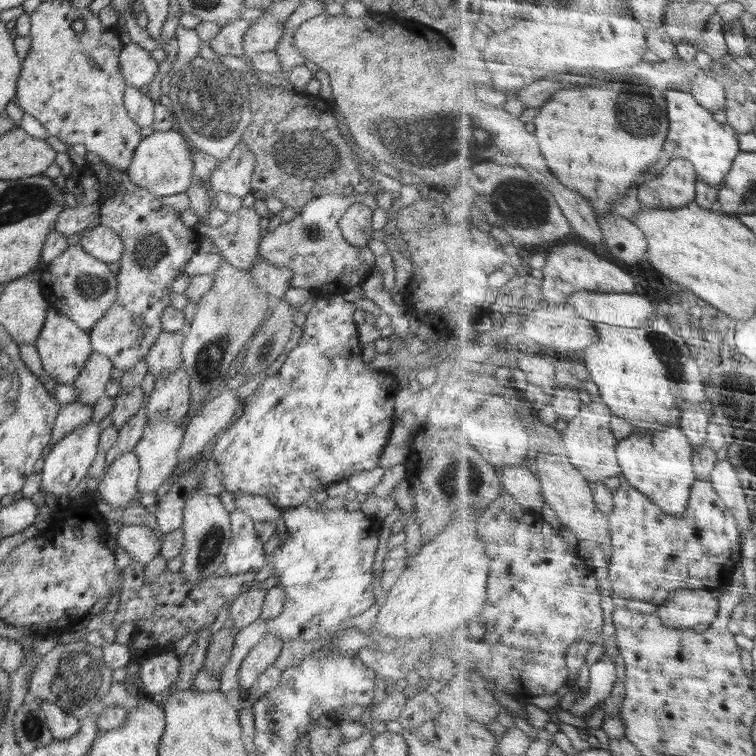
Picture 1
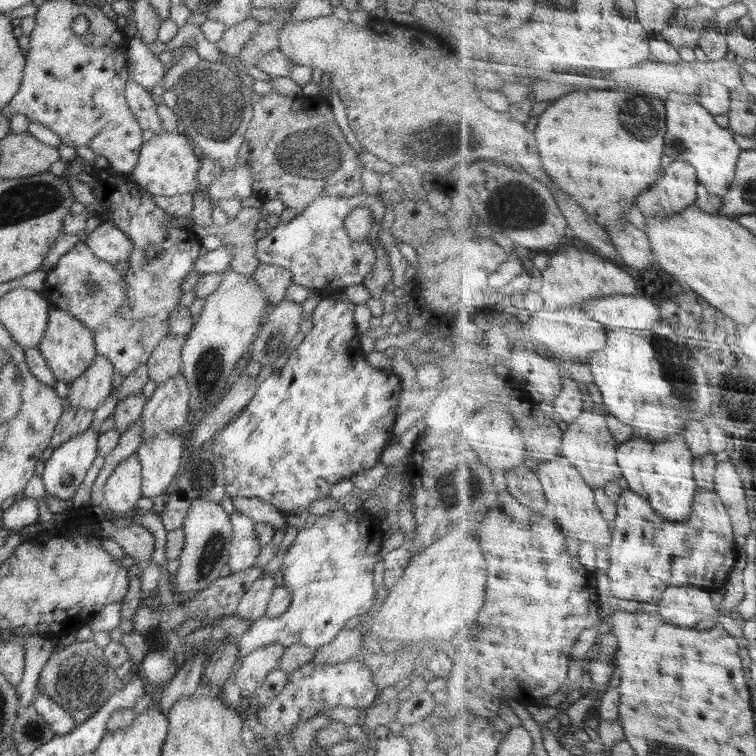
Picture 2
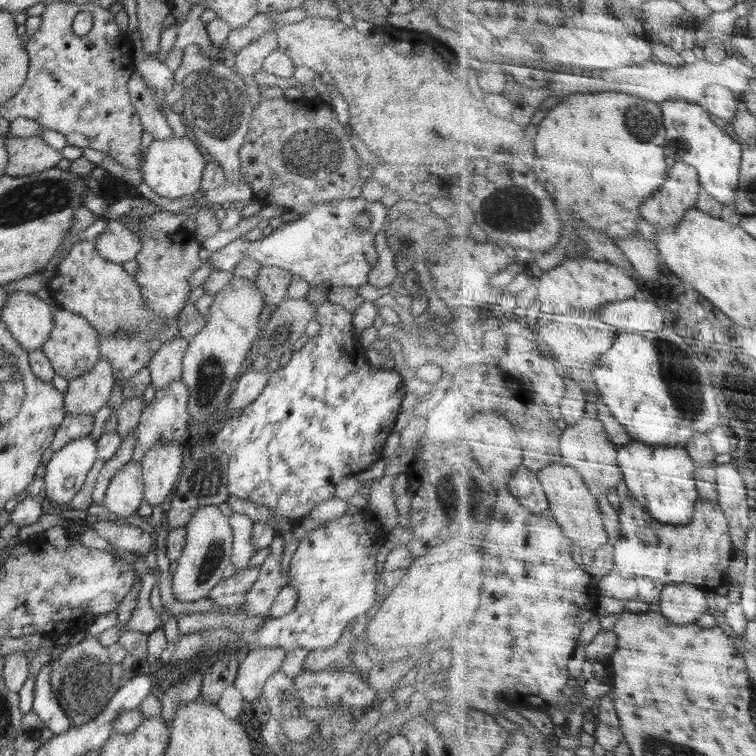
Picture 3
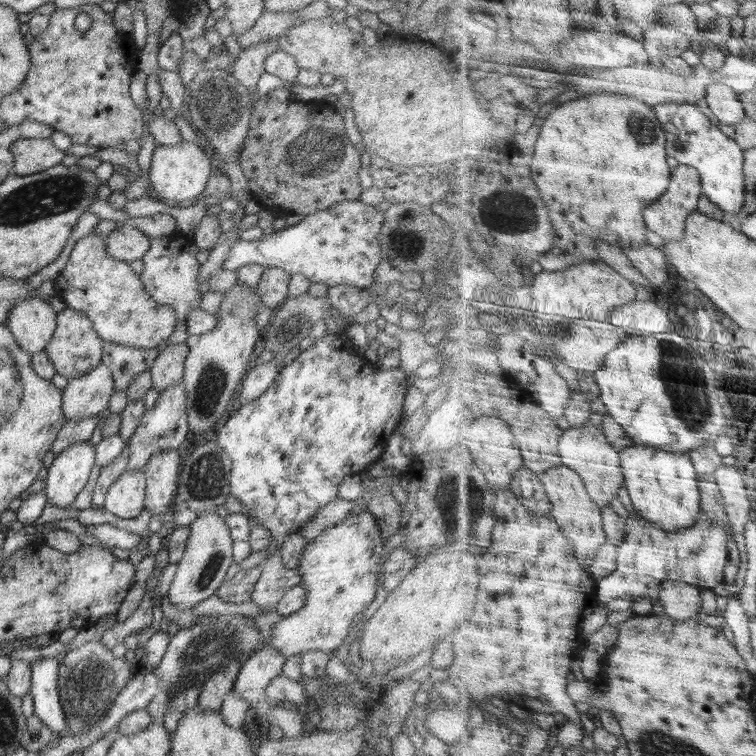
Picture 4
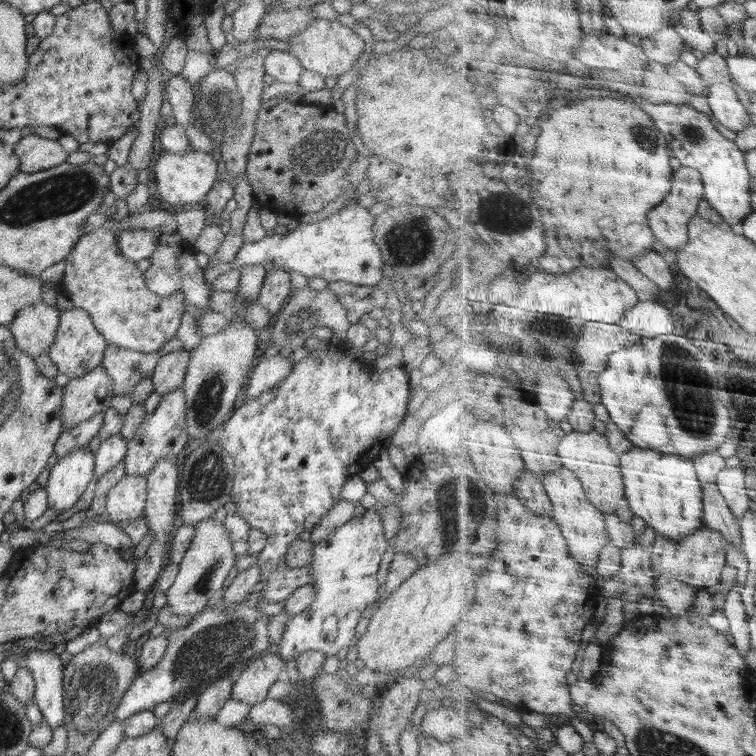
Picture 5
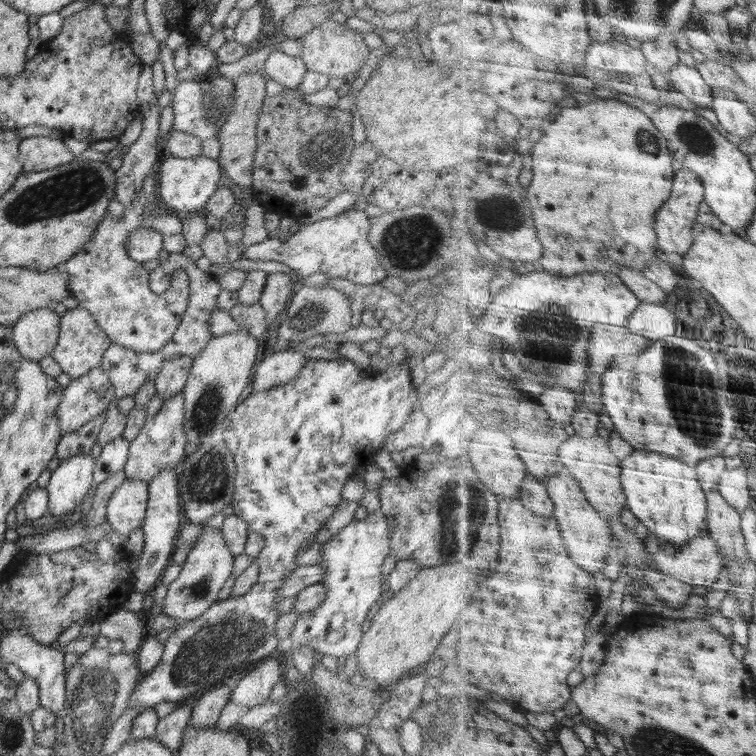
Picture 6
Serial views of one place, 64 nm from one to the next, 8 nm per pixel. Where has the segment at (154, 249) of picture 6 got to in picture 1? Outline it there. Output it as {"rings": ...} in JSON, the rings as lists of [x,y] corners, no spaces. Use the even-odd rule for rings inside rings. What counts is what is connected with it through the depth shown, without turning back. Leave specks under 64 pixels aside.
{"rings":[[[96,226],[87,229],[80,234],[77,242],[90,256],[102,262],[116,262],[124,252],[124,243],[120,235],[116,234],[111,228]]]}

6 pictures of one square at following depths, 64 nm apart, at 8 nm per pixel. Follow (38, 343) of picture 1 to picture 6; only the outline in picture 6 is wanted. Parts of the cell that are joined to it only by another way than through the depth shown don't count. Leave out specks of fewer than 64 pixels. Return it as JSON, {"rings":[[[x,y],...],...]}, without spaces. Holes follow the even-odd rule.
{"rings":[[[76,307],[68,309],[59,318],[59,339],[51,352],[51,357],[68,376],[72,379],[78,378],[93,368],[100,368],[104,353],[111,344],[107,334],[98,326],[88,310]]]}

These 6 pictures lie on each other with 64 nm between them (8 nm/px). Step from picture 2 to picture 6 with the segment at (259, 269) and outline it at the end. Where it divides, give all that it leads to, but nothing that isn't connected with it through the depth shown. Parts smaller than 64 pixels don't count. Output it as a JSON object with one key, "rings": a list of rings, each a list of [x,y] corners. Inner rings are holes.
{"rings":[[[282,272],[267,274],[265,287],[257,300],[265,310],[267,323],[273,321],[282,310],[287,309],[288,302],[293,296],[292,288],[294,288],[294,282],[289,274]]]}

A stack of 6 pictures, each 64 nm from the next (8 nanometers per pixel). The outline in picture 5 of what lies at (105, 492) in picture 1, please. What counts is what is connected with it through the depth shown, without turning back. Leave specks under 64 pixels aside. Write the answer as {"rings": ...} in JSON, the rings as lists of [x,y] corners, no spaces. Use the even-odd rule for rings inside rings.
{"rings":[[[125,475],[108,492],[105,502],[106,518],[118,527],[122,525],[124,530],[128,522],[144,516],[146,494],[146,478]]]}

